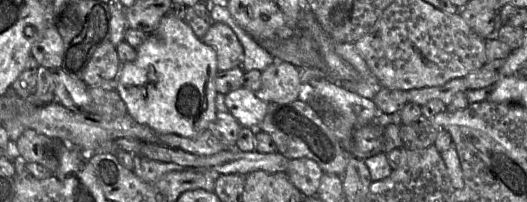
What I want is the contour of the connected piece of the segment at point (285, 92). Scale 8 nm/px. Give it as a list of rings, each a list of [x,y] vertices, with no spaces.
[[[277,61],[261,73],[260,87],[255,96],[267,103],[290,103],[298,100],[301,92],[301,70],[290,63]]]

